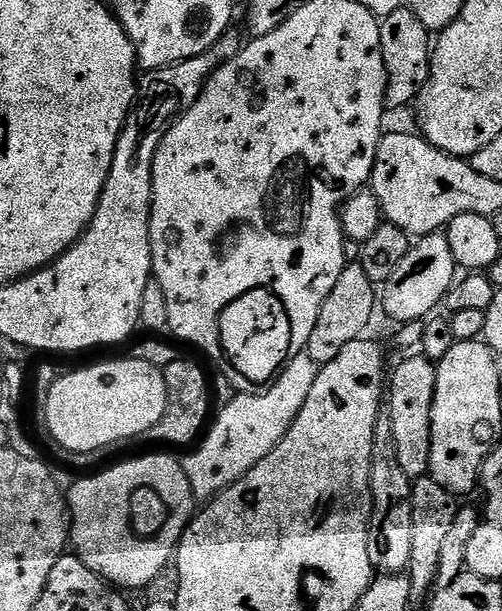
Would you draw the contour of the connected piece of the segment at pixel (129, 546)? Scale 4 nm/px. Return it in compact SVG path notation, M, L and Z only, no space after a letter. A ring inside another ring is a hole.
M150 452L154 454L146 454L143 456L143 458L134 458L131 460L131 462L122 462L119 464L119 466L114 466L111 468L111 470L106 470L103 472L103 474L96 474L98 472L91 473L89 476L82 476L82 479L79 480L78 483L75 484L74 487L71 488L71 490L68 490L68 513L70 515L70 537L69 541L72 543L72 550L73 553L76 555L76 557L84 563L85 566L88 568L92 568L92 572L96 572L98 575L102 577L103 580L106 582L109 582L113 584L115 587L121 588L123 591L131 592L130 590L142 590L145 588L145 586L150 586L153 584L154 581L157 580L158 577L161 576L162 573L166 570L166 565L171 565L172 559L175 557L176 551L178 549L178 542L180 539L182 539L182 533L186 531L186 527L190 524L190 519L194 517L196 513L196 499L194 497L194 493L192 492L192 488L188 484L188 476L184 472L184 468L182 467L181 461L176 457L173 458L173 453L170 452Z

